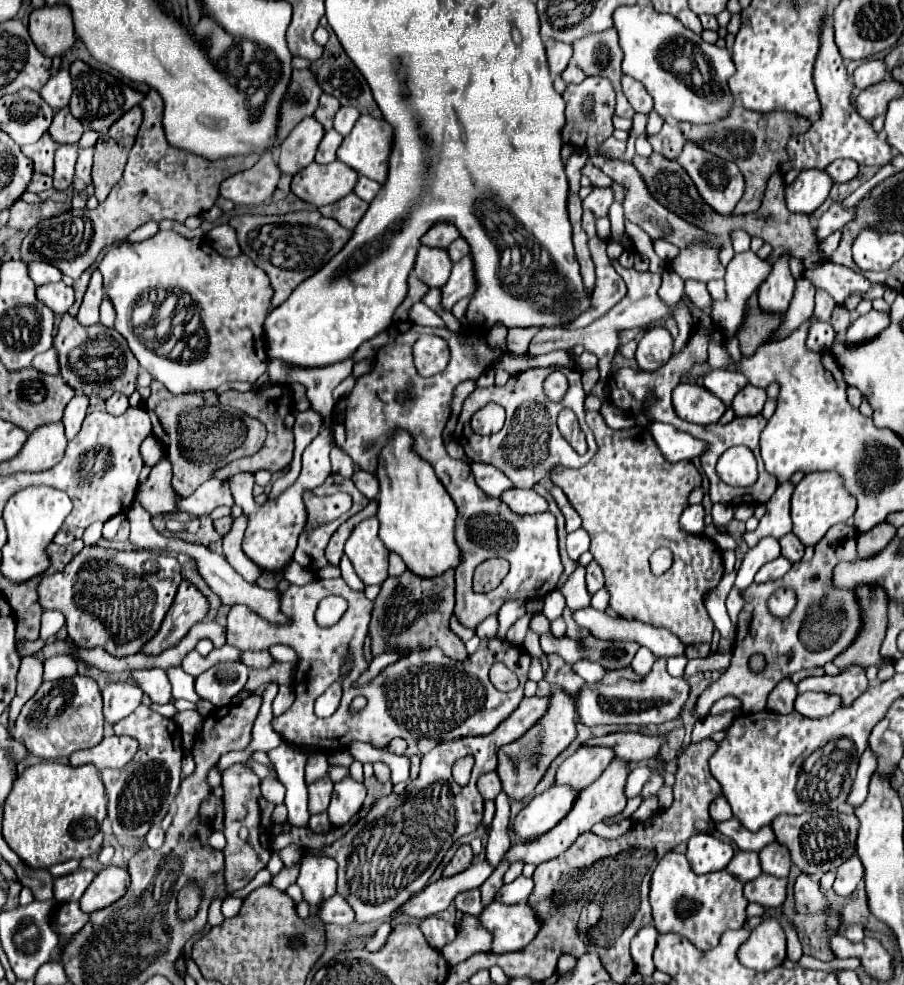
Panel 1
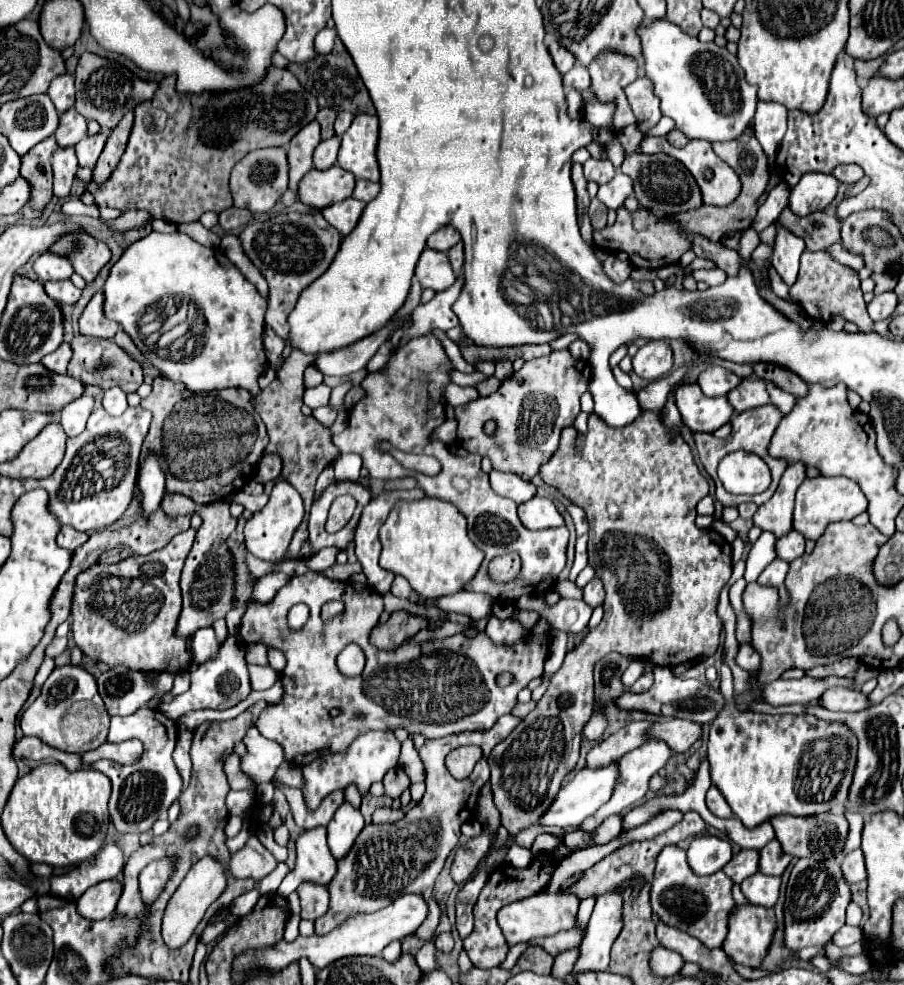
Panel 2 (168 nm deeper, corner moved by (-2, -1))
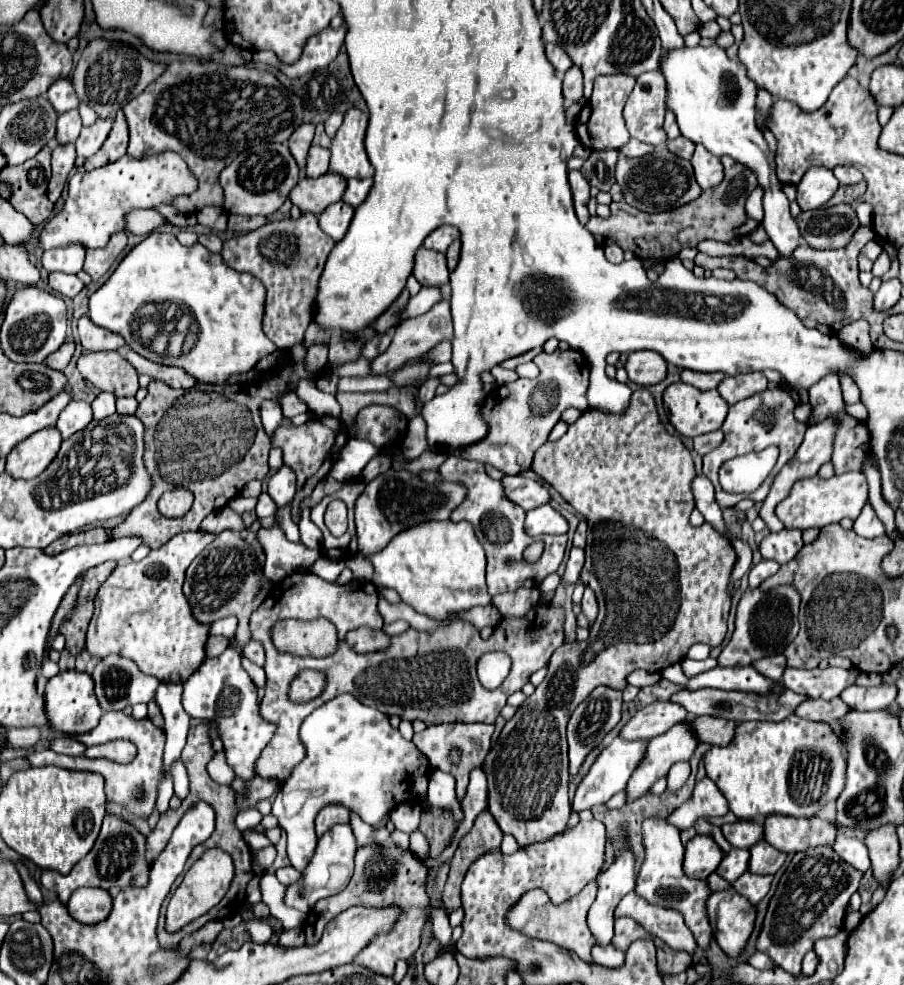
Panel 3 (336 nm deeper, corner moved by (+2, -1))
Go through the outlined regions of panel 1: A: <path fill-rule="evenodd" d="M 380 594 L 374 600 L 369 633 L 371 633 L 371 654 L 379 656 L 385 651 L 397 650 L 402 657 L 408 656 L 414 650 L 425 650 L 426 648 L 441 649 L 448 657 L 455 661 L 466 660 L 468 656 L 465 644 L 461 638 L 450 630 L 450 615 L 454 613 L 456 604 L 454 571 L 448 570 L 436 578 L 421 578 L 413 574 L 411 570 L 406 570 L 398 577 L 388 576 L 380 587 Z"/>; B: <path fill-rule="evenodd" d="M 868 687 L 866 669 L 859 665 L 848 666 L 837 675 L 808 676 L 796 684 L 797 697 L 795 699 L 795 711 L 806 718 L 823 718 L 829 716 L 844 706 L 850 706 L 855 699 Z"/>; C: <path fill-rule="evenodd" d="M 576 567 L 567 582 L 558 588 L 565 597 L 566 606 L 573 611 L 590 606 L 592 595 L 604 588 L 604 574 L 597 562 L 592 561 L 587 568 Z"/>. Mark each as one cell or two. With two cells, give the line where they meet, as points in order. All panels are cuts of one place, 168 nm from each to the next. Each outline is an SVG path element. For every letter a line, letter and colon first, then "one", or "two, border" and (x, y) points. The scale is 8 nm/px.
A: one
B: two, border (798, 695), (804, 691), (835, 693), (839, 697), (842, 706)
C: two, border (586, 568), (585, 585), (586, 590), (591, 595)

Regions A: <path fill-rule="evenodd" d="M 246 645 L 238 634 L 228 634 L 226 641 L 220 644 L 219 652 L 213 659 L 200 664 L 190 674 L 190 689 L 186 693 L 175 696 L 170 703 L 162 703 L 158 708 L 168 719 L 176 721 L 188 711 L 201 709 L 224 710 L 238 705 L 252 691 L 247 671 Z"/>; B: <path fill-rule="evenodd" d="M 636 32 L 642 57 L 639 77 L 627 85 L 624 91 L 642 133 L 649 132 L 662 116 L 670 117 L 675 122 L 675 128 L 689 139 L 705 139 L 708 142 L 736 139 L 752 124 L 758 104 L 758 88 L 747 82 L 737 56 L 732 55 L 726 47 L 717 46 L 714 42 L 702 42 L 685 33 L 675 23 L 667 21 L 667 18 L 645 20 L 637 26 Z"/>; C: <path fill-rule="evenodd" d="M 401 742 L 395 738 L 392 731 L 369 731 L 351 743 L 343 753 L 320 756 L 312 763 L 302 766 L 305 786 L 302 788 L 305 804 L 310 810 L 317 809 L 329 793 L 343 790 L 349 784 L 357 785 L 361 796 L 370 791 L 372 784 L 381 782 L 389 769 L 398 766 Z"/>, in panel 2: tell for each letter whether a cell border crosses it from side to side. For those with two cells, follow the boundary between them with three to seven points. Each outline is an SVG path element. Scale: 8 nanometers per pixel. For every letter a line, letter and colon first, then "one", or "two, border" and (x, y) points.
A: one
B: two, border (639, 77), (645, 77), (648, 80), (659, 102), (659, 110), (662, 115)
C: one

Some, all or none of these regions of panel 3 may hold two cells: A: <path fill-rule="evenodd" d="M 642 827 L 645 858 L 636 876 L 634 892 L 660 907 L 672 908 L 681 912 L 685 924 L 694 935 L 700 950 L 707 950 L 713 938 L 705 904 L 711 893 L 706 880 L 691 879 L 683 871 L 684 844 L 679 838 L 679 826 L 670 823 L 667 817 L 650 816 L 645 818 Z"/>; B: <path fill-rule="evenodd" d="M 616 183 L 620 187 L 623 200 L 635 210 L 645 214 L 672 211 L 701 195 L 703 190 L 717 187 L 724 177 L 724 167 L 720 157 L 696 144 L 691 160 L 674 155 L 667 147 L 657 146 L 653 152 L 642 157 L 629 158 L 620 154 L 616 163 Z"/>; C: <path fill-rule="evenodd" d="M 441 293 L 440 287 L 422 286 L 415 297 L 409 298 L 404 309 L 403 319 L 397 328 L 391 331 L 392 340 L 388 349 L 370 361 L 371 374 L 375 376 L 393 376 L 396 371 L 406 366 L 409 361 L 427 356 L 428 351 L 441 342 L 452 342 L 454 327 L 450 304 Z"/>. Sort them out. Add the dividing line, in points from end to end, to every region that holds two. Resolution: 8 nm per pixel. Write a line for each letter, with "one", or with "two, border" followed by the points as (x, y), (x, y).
A: one
B: two, border (690, 160), (694, 178), (704, 189)
C: two, border (445, 300), (440, 300), (423, 314), (405, 317)

